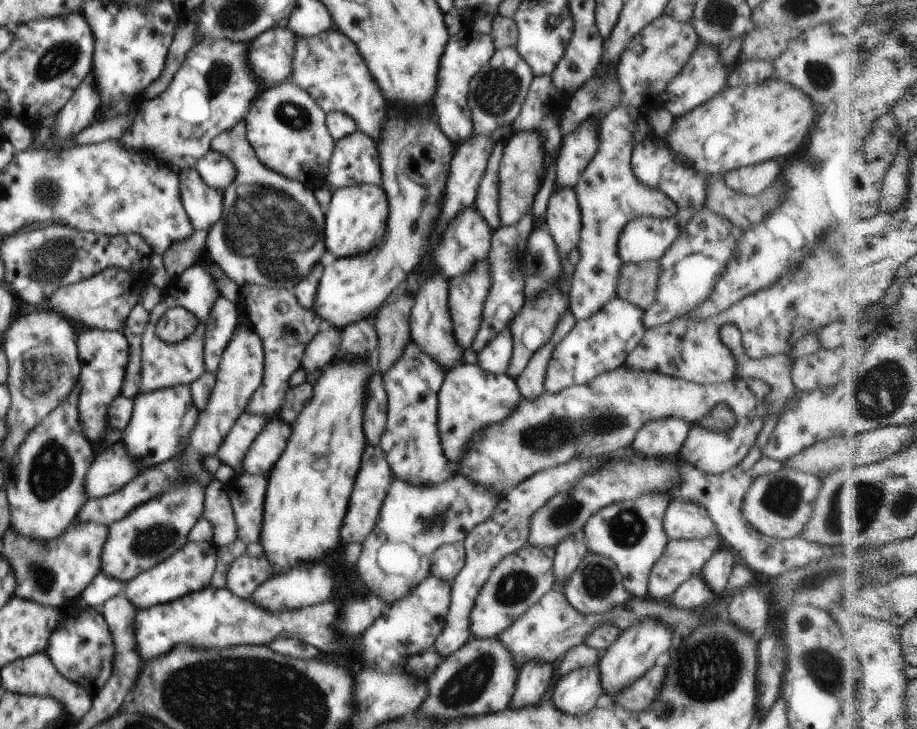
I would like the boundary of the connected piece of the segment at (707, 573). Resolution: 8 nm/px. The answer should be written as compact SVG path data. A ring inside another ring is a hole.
M723 544L716 550L706 565L702 568L701 576L704 582L710 586L716 597L727 593L728 580L734 566L734 559L730 553L730 547Z

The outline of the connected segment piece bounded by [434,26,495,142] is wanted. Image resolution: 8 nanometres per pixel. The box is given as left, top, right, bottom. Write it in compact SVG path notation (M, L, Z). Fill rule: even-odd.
M462 27L456 36L452 36L444 48L442 62L440 62L440 72L438 72L438 86L436 86L436 116L442 132L452 140L452 142L462 142L469 140L474 134L472 126L472 112L468 108L468 86L472 78L480 71L484 64L492 58L495 48L490 35L480 35L470 27Z

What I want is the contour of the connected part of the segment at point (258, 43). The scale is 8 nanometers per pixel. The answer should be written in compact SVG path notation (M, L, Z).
M268 30L248 46L248 66L262 89L288 81L294 56L294 32Z

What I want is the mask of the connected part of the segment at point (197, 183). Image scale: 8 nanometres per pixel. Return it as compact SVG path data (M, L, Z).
M180 170L178 178L183 207L194 231L208 231L222 216L222 192L204 186L204 180L196 170Z

